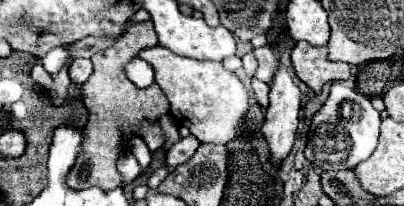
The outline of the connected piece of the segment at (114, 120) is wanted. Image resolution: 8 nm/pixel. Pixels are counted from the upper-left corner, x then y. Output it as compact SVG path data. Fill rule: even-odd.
M144 21L130 25L126 33L118 39L118 43L114 43L106 53L92 57L94 71L90 79L82 85L82 101L88 109L88 123L84 127L84 141L80 153L66 179L72 189L86 189L92 185L98 185L102 189L116 189L122 183L122 175L116 163L124 153L128 139L140 135L142 121L156 123L164 113L170 111L170 103L158 85L138 89L130 83L124 71L124 67L140 51L150 49L154 45L158 45L158 37L152 27L152 21Z

